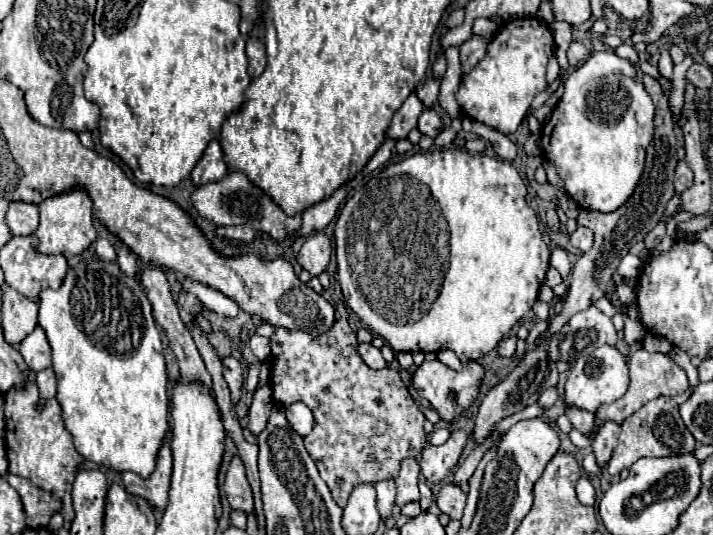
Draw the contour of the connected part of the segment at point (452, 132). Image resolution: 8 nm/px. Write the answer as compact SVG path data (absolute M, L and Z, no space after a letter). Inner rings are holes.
M460 111L460 117L458 119L454 119L454 123L448 127L448 129L444 129L436 139L434 139L434 143L438 145L438 147L444 147L444 145L450 145L452 141L454 141L454 137L456 137L456 133L460 131L460 127L462 127L462 119L464 119L464 113Z

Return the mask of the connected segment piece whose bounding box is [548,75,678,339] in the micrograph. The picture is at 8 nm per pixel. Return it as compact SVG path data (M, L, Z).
M644 75L642 77L644 81L644 87L646 91L652 95L652 101L656 105L656 117L654 117L654 137L652 137L652 143L648 145L646 149L646 167L644 167L644 173L642 173L642 179L636 187L636 191L632 193L632 197L616 211L612 213L598 213L598 211L586 211L582 209L580 215L578 215L578 225L584 225L588 229L594 231L594 245L588 253L584 253L574 269L572 269L572 275L570 275L570 293L568 293L568 299L564 301L564 307L562 307L562 313L554 319L550 319L550 327L548 327L548 339L560 331L560 327L578 311L584 311L588 309L594 301L598 301L600 297L604 297L606 293L606 287L612 279L612 275L616 273L616 267L620 263L620 259L628 253L628 249L644 239L648 235L648 231L654 229L654 225L662 219L664 215L664 209L666 209L666 203L670 201L670 197L676 195L674 191L674 169L676 169L676 149L678 149L678 141L676 141L676 135L674 135L674 119L672 119L672 111L670 111L670 105L668 105L668 97L666 93L662 91L662 85L658 79L650 77L650 75Z

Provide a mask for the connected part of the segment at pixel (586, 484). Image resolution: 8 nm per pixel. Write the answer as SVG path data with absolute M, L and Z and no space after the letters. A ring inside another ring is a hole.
M582 477L580 481L578 481L578 485L576 485L576 493L578 493L578 499L580 499L580 503L582 505L594 505L594 487L592 487L592 483L586 479L586 477Z

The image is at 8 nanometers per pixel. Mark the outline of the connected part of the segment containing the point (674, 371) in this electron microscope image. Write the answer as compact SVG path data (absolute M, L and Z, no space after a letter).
M638 349L630 355L630 387L628 387L628 391L620 399L600 405L596 409L594 429L598 431L606 421L622 423L626 417L630 417L634 411L638 411L644 403L658 399L660 395L682 395L688 389L690 389L690 383L688 383L688 377L680 365L676 365L664 353L648 353L646 349Z

